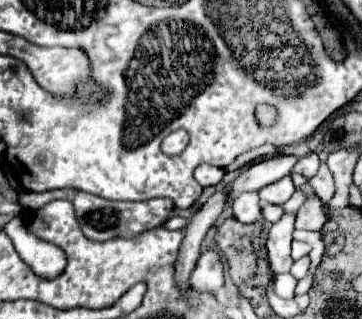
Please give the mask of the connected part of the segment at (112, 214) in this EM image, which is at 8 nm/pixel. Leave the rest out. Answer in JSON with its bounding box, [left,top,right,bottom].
[17,190,175,242]

